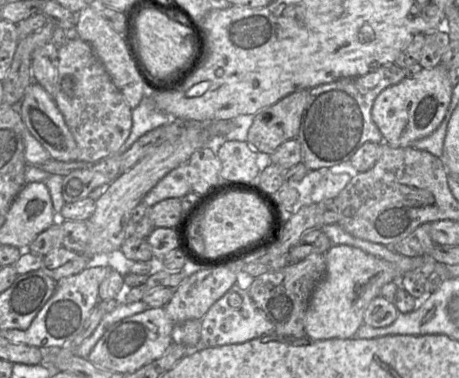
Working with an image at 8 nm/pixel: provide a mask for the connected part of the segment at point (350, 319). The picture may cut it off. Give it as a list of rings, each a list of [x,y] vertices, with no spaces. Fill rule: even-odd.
[[[332,245],[326,252],[325,275],[315,286],[305,314],[305,335],[314,340],[354,337],[364,324],[369,303],[380,295],[381,288],[403,275],[398,267],[350,245]]]

